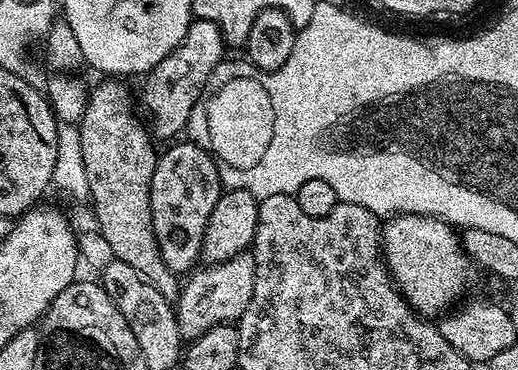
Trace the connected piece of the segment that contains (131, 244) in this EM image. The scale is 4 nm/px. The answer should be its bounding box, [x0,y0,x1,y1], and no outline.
[77,79,181,301]

